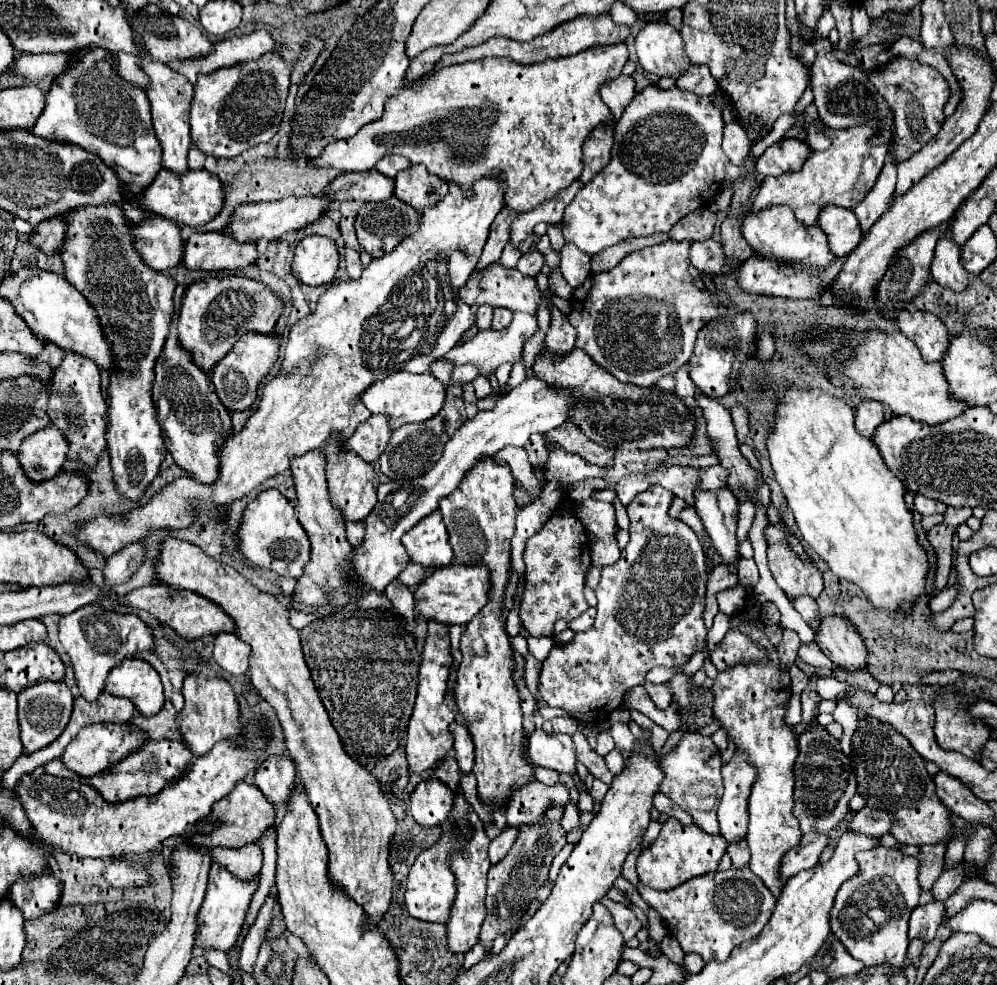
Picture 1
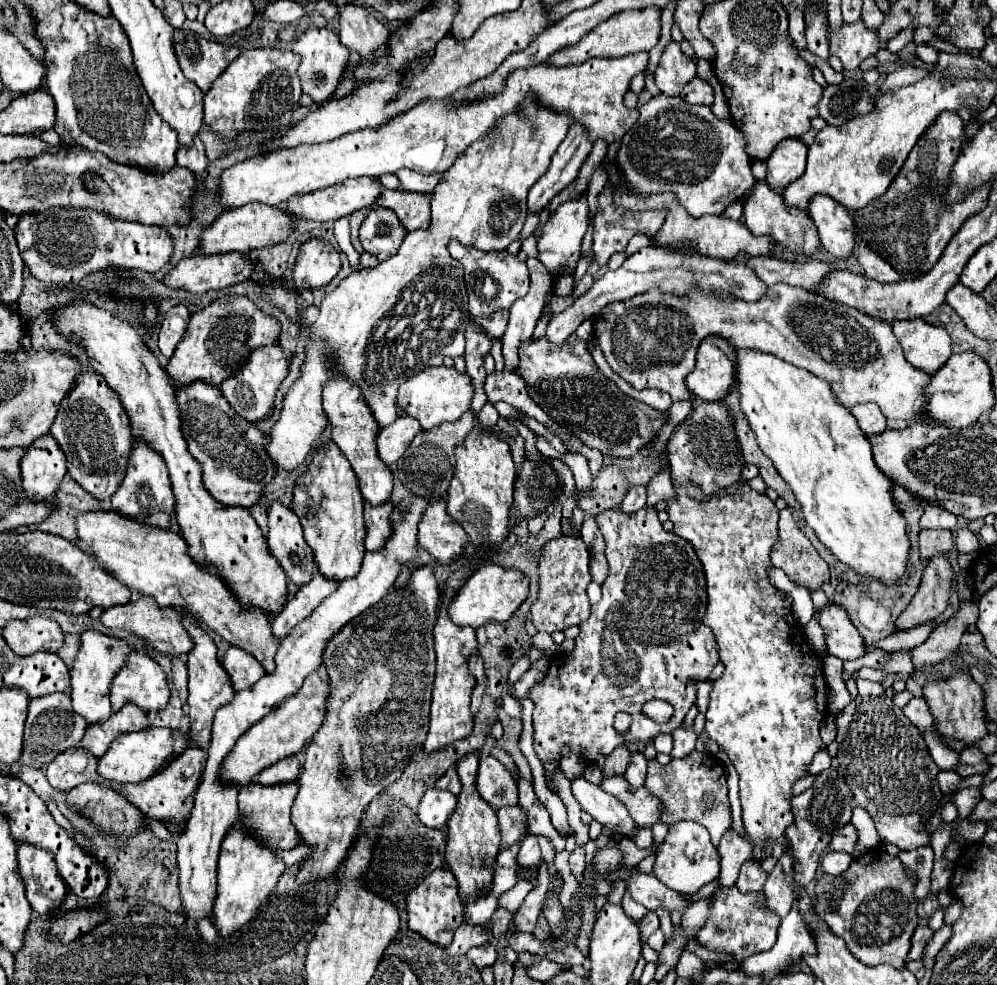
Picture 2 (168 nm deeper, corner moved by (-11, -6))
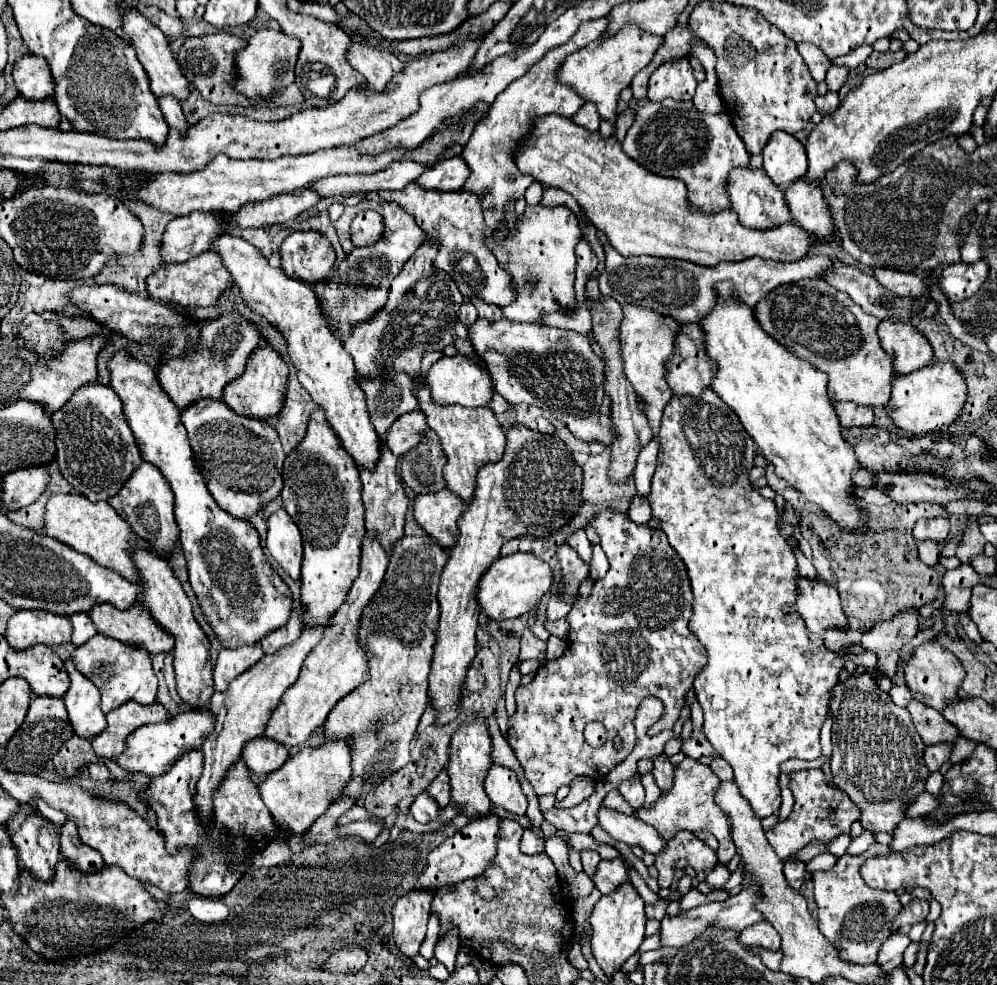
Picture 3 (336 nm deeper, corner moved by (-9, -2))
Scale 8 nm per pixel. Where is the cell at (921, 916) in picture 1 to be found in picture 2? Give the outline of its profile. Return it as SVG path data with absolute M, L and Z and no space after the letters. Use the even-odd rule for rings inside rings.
M921 924L919 930L915 930L915 934L913 934L913 938L911 938L911 958L909 958L909 960L917 960L917 958L923 956L925 946L927 946L929 940L933 938L933 934L935 934L935 932L933 932L929 926L925 926L925 924Z

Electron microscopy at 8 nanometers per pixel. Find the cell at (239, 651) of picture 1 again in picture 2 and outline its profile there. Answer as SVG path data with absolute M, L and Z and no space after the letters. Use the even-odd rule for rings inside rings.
M231 646L225 652L223 668L231 676L231 682L233 682L235 690L243 690L243 688L251 686L253 682L257 682L259 678L265 676L265 670L263 670L261 662L257 662L249 652L245 652L237 646Z

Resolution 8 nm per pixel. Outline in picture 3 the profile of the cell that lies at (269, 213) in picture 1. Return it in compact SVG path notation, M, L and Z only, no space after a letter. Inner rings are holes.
M193 212L187 216L173 218L159 244L159 254L163 264L181 264L189 258L195 258L209 250L211 240L219 236L223 230L227 232L225 222L221 222L223 214L205 214Z

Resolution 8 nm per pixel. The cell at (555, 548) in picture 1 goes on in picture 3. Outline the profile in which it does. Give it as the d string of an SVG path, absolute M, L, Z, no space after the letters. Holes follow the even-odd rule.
M561 546L559 552L559 562L563 568L563 584L565 584L565 598L573 598L579 590L579 584L589 576L589 566L577 556L577 552L571 546Z

